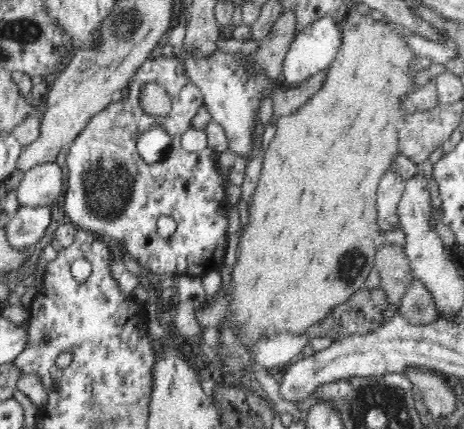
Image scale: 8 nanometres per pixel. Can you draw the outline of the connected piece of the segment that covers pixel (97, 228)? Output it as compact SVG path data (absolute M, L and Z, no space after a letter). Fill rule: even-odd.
M175 56L148 58L136 71L134 78L126 86L126 96L108 103L105 109L96 113L87 123L84 131L68 147L67 153L67 193L65 193L66 219L77 229L92 232L98 239L105 239L116 246L122 243L127 256L135 260L145 272L158 276L199 276L218 270L224 264L227 246L228 211L231 207L226 197L226 184L216 155L211 151L189 153L182 149L183 133L191 129L191 119L204 105L203 94L183 72L183 66ZM155 81L166 88L171 99L171 111L165 117L145 114L139 106L139 92L143 83ZM153 127L163 128L172 138L170 156L159 163L147 164L137 152L139 137ZM161 216L173 217L177 223L175 232L167 239L157 234L157 219Z

